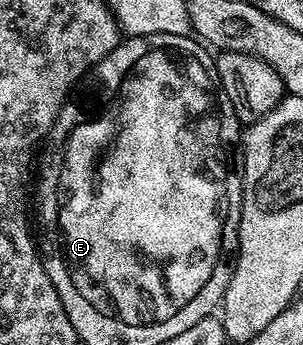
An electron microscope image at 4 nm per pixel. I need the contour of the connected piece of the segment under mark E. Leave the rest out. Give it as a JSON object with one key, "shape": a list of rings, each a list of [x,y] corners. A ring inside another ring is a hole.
{"shape":[[[146,35],[145,37],[128,37],[123,43],[111,49],[111,51],[104,56],[96,68],[91,70],[90,76],[87,78],[88,86],[84,89],[84,109],[79,109],[72,99],[64,102],[64,107],[56,117],[56,123],[52,127],[50,134],[50,142],[52,141],[52,150],[49,151],[48,157],[39,158],[38,169],[40,165],[40,194],[35,194],[34,201],[34,217],[40,220],[40,233],[38,229],[38,252],[40,260],[44,263],[44,270],[46,275],[50,275],[50,283],[54,283],[54,291],[58,291],[58,299],[62,299],[62,307],[65,309],[67,305],[104,305],[104,313],[120,313],[120,319],[132,319],[134,313],[140,313],[142,321],[148,323],[148,327],[156,327],[156,323],[162,321],[171,322],[172,316],[175,312],[181,312],[183,308],[195,300],[195,296],[202,291],[203,285],[211,280],[211,276],[220,274],[222,272],[231,272],[234,264],[233,251],[238,245],[238,234],[240,231],[240,199],[230,199],[230,195],[241,195],[242,193],[242,177],[236,169],[232,166],[232,148],[237,148],[238,142],[242,137],[242,125],[240,129],[240,121],[236,118],[236,109],[231,105],[229,94],[224,92],[224,87],[220,83],[220,76],[216,70],[216,57],[199,40],[193,36],[185,35],[179,37],[178,35]]]}

